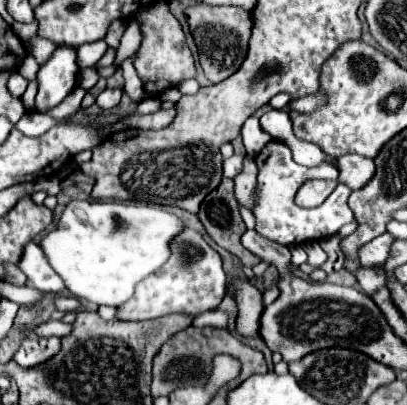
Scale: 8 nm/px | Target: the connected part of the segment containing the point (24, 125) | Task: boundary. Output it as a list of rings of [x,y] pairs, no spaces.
[[[27,112],[27,114],[17,122],[17,128],[19,128],[25,136],[41,136],[41,134],[45,134],[53,124],[55,124],[55,120],[53,120],[49,114]]]

